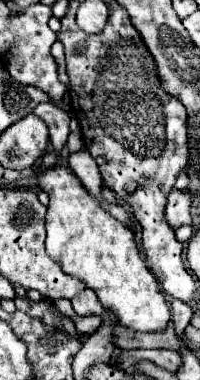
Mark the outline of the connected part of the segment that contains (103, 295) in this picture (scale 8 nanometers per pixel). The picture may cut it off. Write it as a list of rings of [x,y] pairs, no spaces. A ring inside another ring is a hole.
[[[48,169],[40,175],[38,185],[50,195],[46,213],[48,255],[58,261],[66,275],[78,277],[92,289],[102,307],[114,313],[120,325],[136,333],[164,331],[170,321],[170,307],[160,293],[158,281],[144,265],[132,231],[106,213],[68,169]]]

